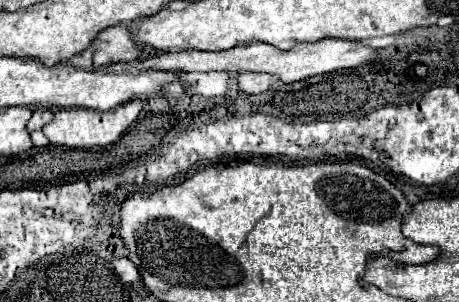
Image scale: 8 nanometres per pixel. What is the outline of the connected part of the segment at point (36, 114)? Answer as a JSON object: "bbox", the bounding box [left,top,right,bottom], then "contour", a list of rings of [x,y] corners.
{"bbox":[28,108,54,132],"contour":[[[36,108],[32,112],[32,118],[28,120],[28,132],[34,132],[34,130],[42,130],[44,124],[48,124],[50,120],[54,118],[54,114],[46,108]]]}

